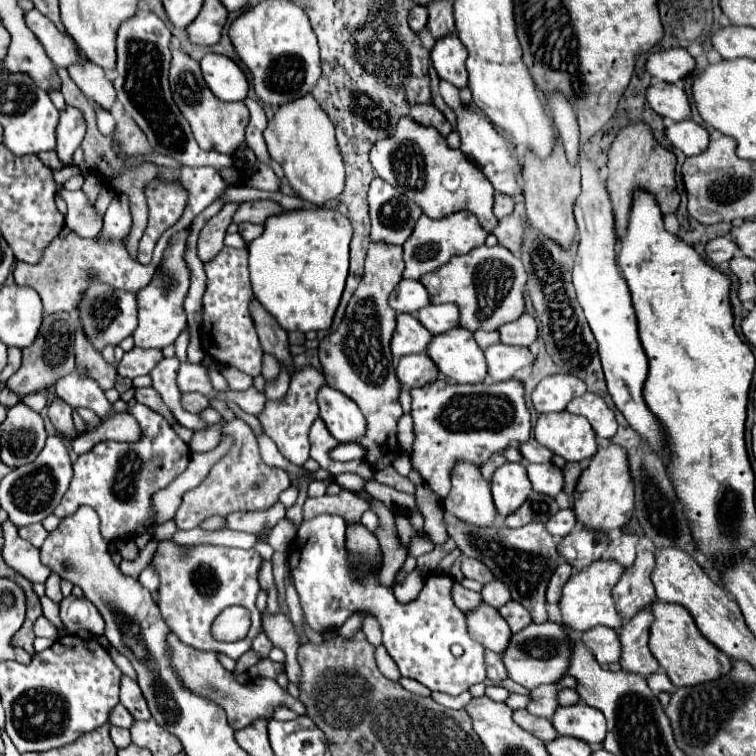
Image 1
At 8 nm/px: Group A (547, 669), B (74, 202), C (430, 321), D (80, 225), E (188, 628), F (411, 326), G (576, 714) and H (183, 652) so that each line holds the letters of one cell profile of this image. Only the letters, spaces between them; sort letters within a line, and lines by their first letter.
A
B D
C
E
F
G
H

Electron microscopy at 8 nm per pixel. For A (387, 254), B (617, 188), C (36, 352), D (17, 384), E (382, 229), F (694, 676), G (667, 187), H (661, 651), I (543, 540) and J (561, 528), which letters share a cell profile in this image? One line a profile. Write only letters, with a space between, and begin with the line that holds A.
A
B G
C D
E
F H
I
J

